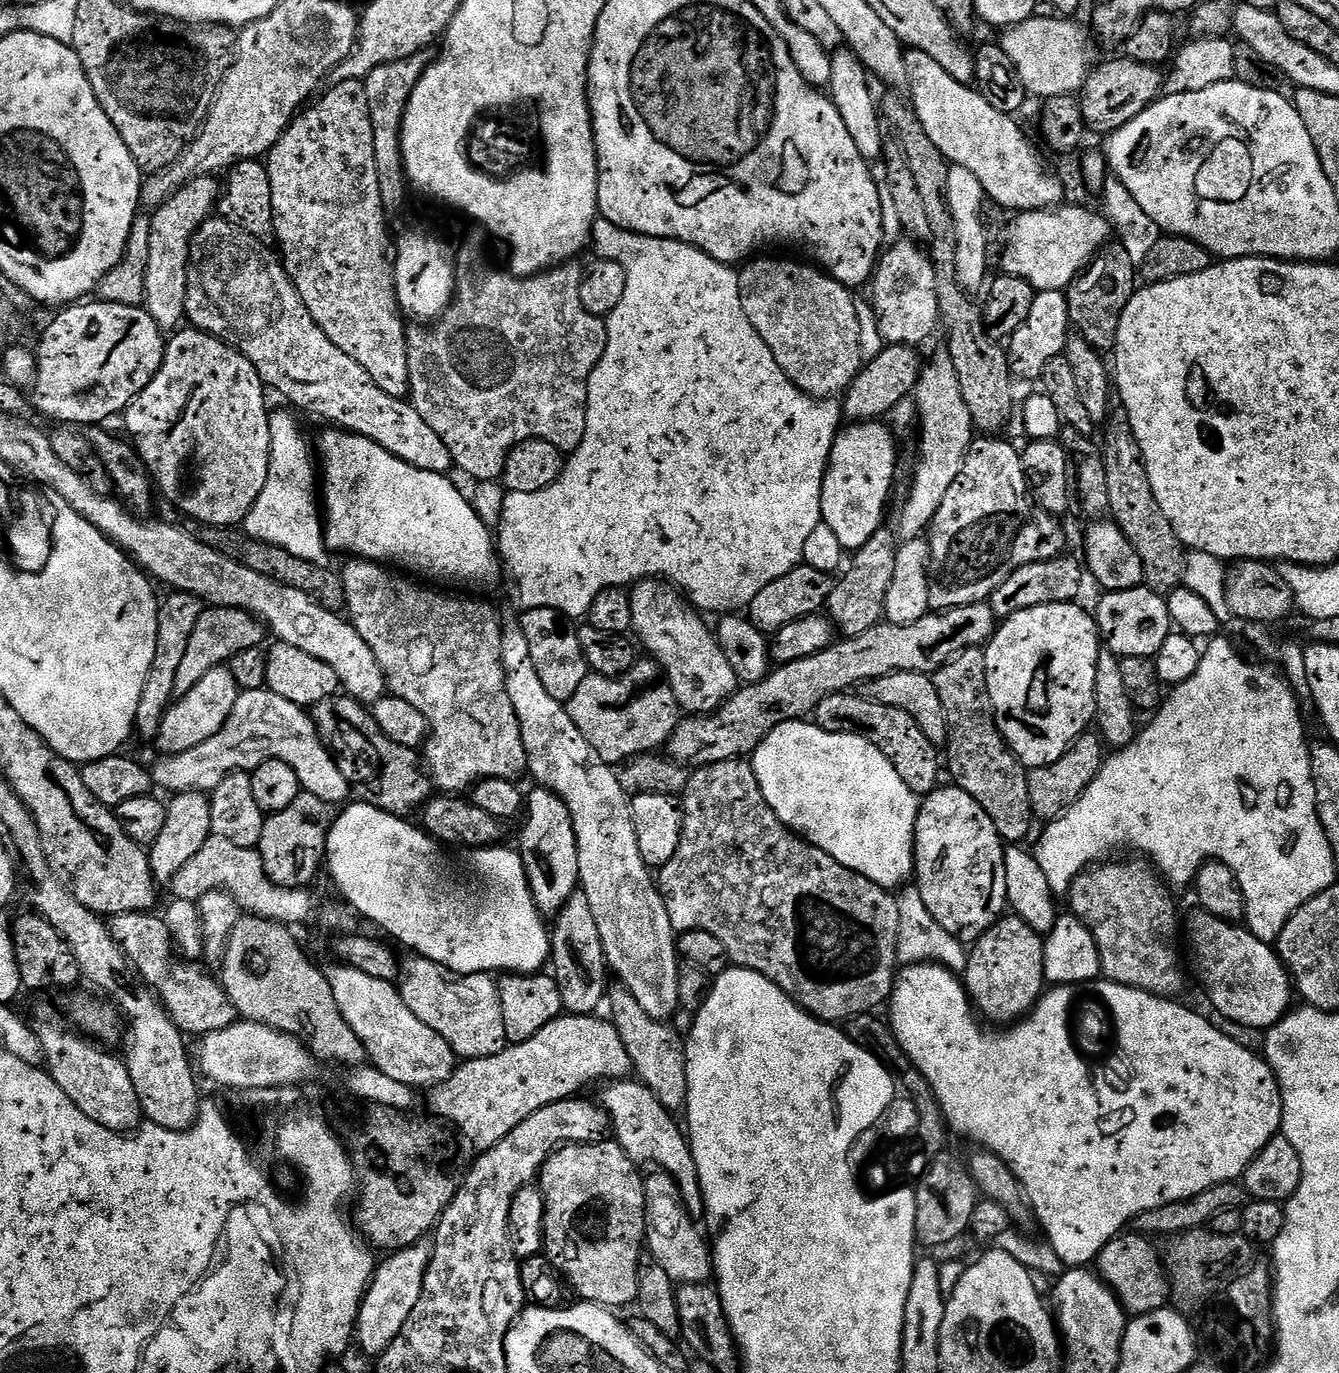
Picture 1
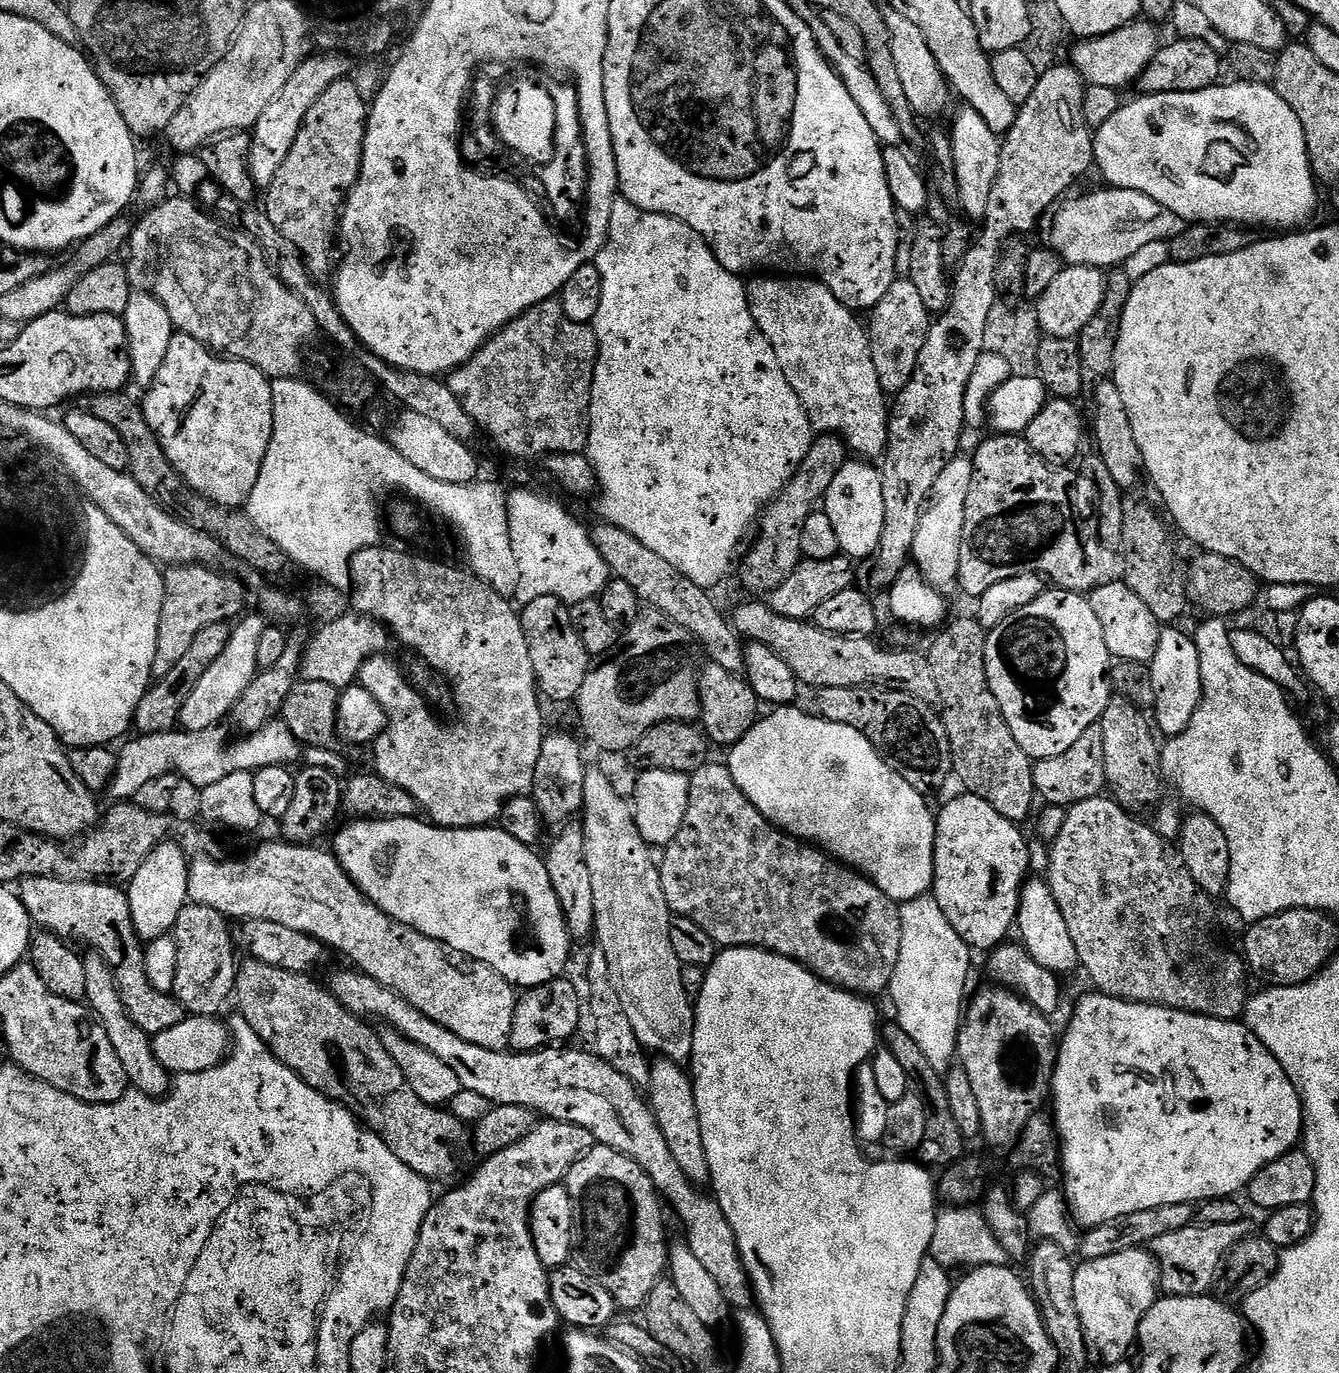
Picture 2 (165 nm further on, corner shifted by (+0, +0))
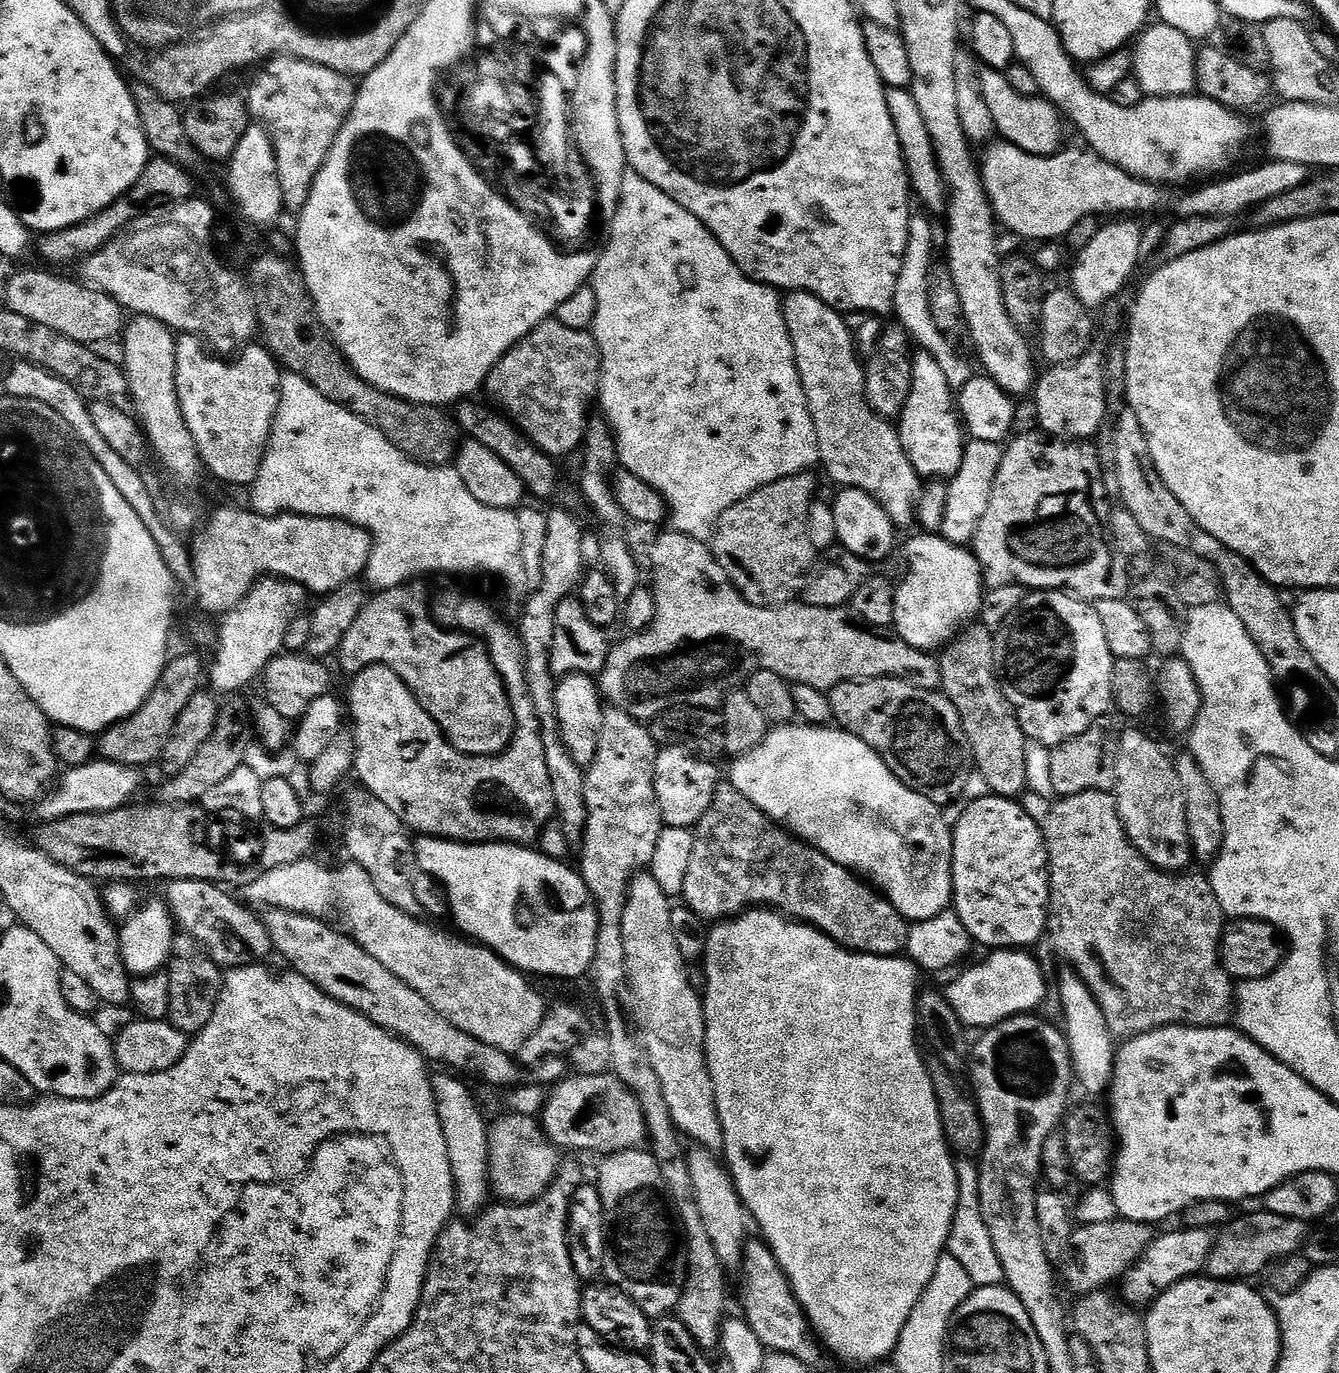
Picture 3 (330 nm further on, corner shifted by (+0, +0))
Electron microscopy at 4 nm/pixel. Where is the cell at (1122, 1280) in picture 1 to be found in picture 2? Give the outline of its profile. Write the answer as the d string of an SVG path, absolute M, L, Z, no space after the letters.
M1241 1222L1230 1226L1189 1226L1182 1230L1174 1230L1170 1234L1165 1234L1162 1238L1154 1238L1150 1251L1158 1261L1160 1270L1159 1291L1164 1296L1181 1296L1182 1298L1209 1295L1213 1291L1224 1267L1224 1261L1228 1259L1232 1249L1241 1240L1249 1239L1250 1232L1248 1232L1246 1225L1247 1223Z

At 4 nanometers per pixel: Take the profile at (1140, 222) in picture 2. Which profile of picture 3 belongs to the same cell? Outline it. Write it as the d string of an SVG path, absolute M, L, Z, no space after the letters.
M1272 160L1271 162L1267 162L1268 164L1260 164L1257 166L1256 169L1253 170L1253 172L1240 172L1237 174L1237 176L1228 176L1225 175L1223 178L1225 180L1220 180L1217 182L1217 184L1208 184L1205 186L1205 188L1196 188L1193 190L1192 193L1189 194L1189 196L1184 196L1181 198L1180 201L1176 204L1176 216L1179 217L1179 219L1185 220L1186 218L1190 218L1193 216L1194 218L1218 218L1219 216L1227 216L1229 218L1235 218L1236 215L1239 214L1239 212L1247 213L1249 210L1255 210L1260 207L1260 205L1265 204L1270 198L1278 198L1278 194L1286 194L1286 190L1294 190L1298 186L1302 186L1303 184L1308 183L1310 179L1310 168L1307 164L1299 164L1298 162L1282 162L1281 160Z

